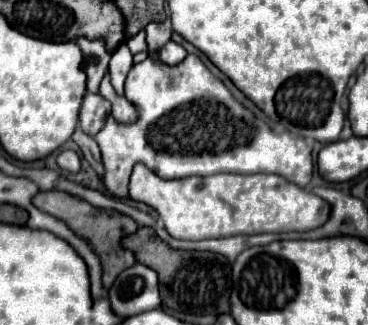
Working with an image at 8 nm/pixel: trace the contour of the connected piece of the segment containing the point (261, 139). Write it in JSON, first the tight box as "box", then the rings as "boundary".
{"box":[94,54,312,196],"boundary":[[[188,54],[176,66],[146,58],[132,66],[124,90],[138,118],[122,124],[110,116],[100,134],[94,136],[106,168],[104,186],[112,196],[128,196],[128,178],[136,162],[144,162],[160,178],[210,176],[216,172],[270,172],[298,186],[308,186],[312,178],[312,148],[306,140],[272,132],[264,120],[256,118],[254,112],[230,94],[222,80],[196,54]]]}

